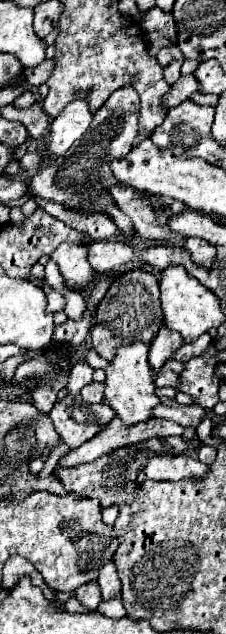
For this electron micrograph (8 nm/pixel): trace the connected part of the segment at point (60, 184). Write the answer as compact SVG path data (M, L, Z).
M125 86L115 90L109 100L93 114L91 126L85 130L85 136L69 150L67 160L49 162L37 170L37 174L29 182L29 192L67 206L79 214L95 214L103 212L113 200L109 188L119 184L111 172L111 160L123 158L131 152L131 144L137 136L137 104L139 96L133 88Z

